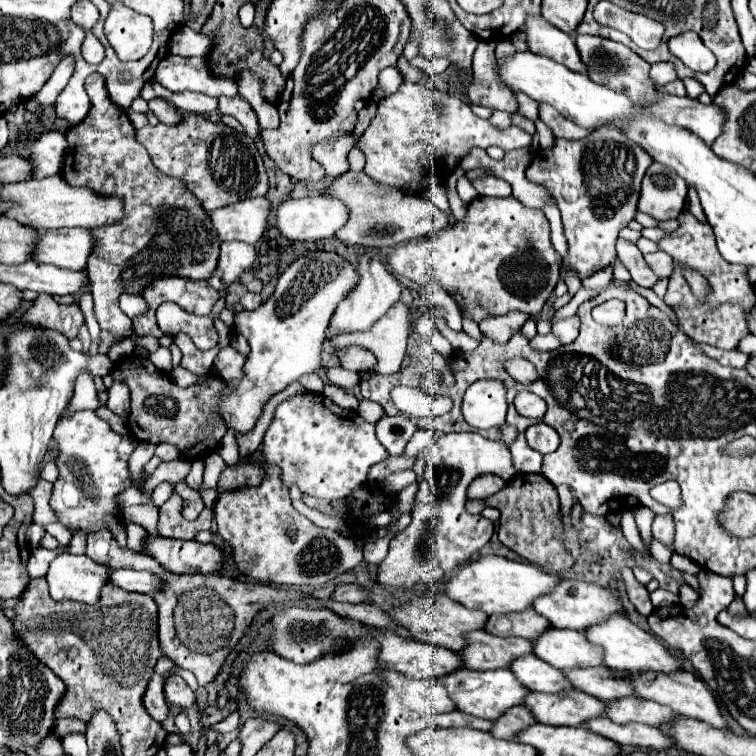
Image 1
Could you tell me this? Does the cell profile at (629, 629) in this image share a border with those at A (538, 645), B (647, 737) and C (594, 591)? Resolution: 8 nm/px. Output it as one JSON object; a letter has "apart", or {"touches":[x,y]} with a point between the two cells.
{"A":{"touches":[593,645]},"B":"apart","C":{"touches":[602,620]}}

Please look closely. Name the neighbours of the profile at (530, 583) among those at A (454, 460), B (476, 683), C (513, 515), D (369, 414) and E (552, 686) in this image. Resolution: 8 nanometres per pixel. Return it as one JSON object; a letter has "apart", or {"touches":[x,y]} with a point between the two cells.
{"A":{"touches":[461,565]},"B":"apart","C":{"touches":[543,568]},"D":"apart","E":"apart"}

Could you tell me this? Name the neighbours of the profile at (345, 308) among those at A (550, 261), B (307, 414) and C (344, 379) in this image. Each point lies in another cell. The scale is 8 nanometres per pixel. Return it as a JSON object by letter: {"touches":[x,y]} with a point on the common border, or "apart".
{"A":{"touches":[388,267]},"B":"apart","C":"apart"}

